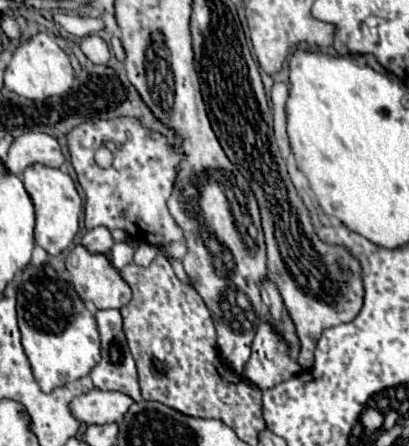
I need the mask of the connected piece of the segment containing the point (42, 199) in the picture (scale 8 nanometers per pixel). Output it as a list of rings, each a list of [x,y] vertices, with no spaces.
[[[33,163],[23,171],[23,183],[35,205],[35,215],[37,215],[35,241],[49,255],[59,255],[61,251],[65,251],[71,245],[71,241],[79,229],[81,197],[75,189],[75,183],[67,173],[41,165],[41,163]]]

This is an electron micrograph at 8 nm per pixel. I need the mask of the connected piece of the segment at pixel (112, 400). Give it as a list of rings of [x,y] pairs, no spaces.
[[[91,389],[71,401],[71,411],[85,425],[107,425],[119,423],[131,405],[133,399],[125,393]]]

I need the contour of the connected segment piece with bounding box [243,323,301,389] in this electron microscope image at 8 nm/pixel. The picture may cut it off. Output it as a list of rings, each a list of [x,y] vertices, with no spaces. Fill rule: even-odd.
[[[261,323],[251,343],[251,357],[245,363],[243,375],[259,389],[271,389],[301,371],[287,355],[287,345],[277,337],[269,323]]]

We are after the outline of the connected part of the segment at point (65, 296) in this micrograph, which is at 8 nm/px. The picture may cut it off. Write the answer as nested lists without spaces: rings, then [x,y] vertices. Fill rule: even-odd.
[[[27,265],[15,277],[17,283],[17,317],[21,329],[21,345],[31,363],[33,375],[45,393],[63,387],[69,381],[87,375],[99,363],[99,331],[95,317],[85,307],[73,289],[69,275],[59,273],[55,267]]]

